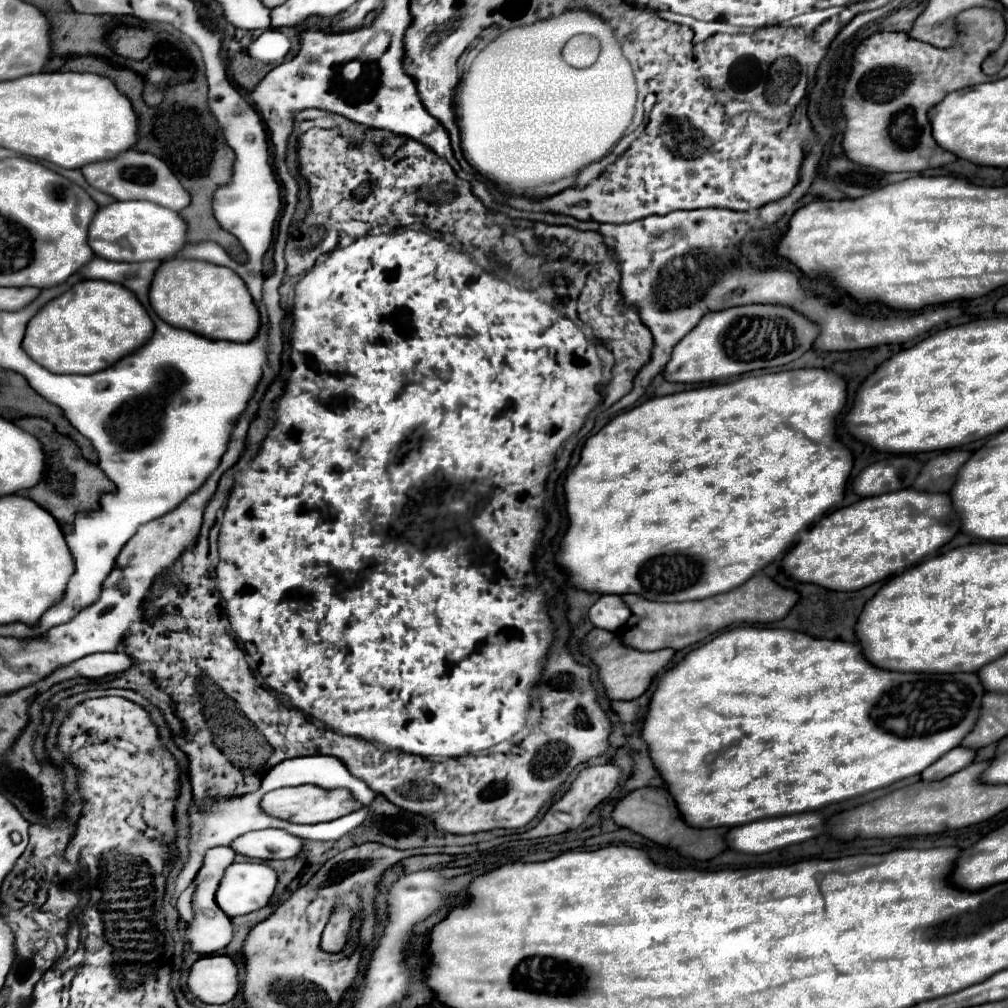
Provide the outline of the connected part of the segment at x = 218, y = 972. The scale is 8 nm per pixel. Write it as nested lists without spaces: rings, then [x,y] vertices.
[[[201,956],[189,974],[189,990],[205,1004],[225,1004],[239,992],[239,968],[231,956]]]

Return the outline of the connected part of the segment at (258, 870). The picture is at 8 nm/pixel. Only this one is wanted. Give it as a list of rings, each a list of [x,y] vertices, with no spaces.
[[[263,862],[231,864],[217,890],[217,904],[227,916],[241,916],[267,906],[277,886],[277,872]]]

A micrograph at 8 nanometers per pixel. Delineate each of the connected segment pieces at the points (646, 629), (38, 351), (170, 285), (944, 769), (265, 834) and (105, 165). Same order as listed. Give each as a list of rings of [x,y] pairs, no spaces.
[[[755,574],[755,578],[747,580],[743,586],[727,594],[719,594],[715,598],[707,598],[699,602],[661,602],[659,604],[647,598],[643,600],[637,594],[627,594],[623,596],[623,600],[627,602],[633,614],[619,634],[623,636],[625,644],[631,644],[631,648],[649,652],[659,648],[683,650],[731,624],[741,624],[741,622],[765,624],[765,622],[783,620],[789,614],[789,610],[797,604],[799,592],[791,588],[783,588],[781,584],[777,584],[773,578],[765,574]]]
[[[83,280],[35,314],[23,350],[55,374],[95,374],[143,348],[153,332],[153,320],[131,290],[113,282]]]
[[[167,260],[161,264],[155,282],[151,282],[151,304],[157,316],[175,326],[209,340],[251,342],[261,328],[259,310],[245,282],[229,268],[199,260]]]
[[[957,746],[955,750],[951,750],[951,754],[939,758],[939,762],[931,764],[927,770],[923,770],[921,778],[923,780],[941,780],[945,776],[951,776],[959,770],[963,770],[965,766],[969,766],[975,760],[975,750],[973,748],[965,748],[965,746]]]
[[[259,830],[239,836],[231,848],[259,860],[287,860],[303,850],[303,840],[285,830]]]
[[[129,150],[111,162],[95,162],[91,166],[83,166],[81,172],[93,188],[111,194],[117,200],[149,200],[175,212],[181,212],[185,206],[189,206],[191,200],[189,194],[179,184],[179,180],[167,168],[167,164],[155,158],[153,154]]]

